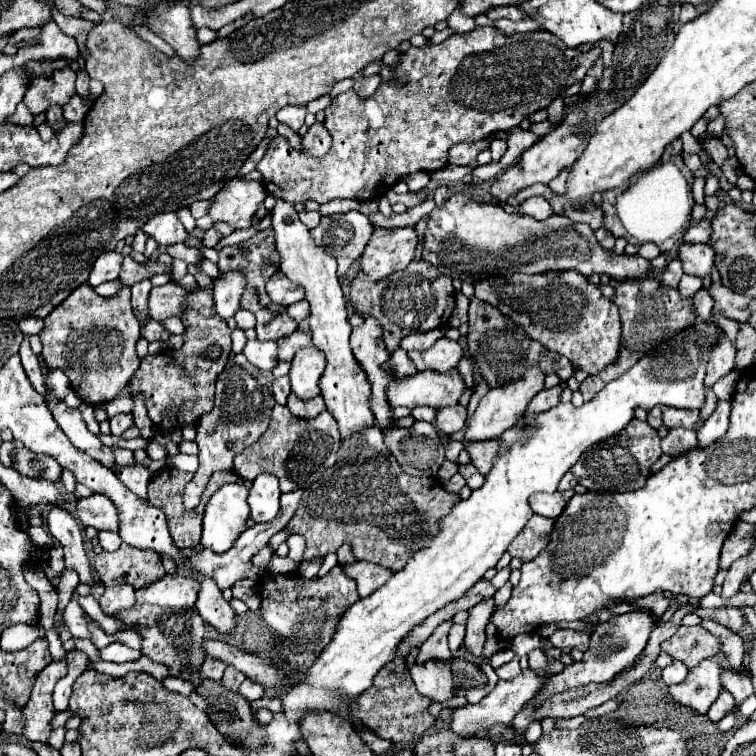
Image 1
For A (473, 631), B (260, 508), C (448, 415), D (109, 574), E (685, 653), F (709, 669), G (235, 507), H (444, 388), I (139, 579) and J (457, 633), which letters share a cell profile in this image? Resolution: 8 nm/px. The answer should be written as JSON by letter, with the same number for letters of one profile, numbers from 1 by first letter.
{"A":1,"B":2,"C":3,"D":4,"E":5,"F":6,"G":7,"H":8,"I":4,"J":9}

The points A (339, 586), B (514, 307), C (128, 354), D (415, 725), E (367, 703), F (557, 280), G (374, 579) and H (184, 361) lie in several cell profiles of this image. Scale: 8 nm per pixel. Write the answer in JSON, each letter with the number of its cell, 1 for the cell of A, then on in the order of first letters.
{"A":1,"B":2,"C":3,"D":4,"E":4,"F":2,"G":5,"H":6}

